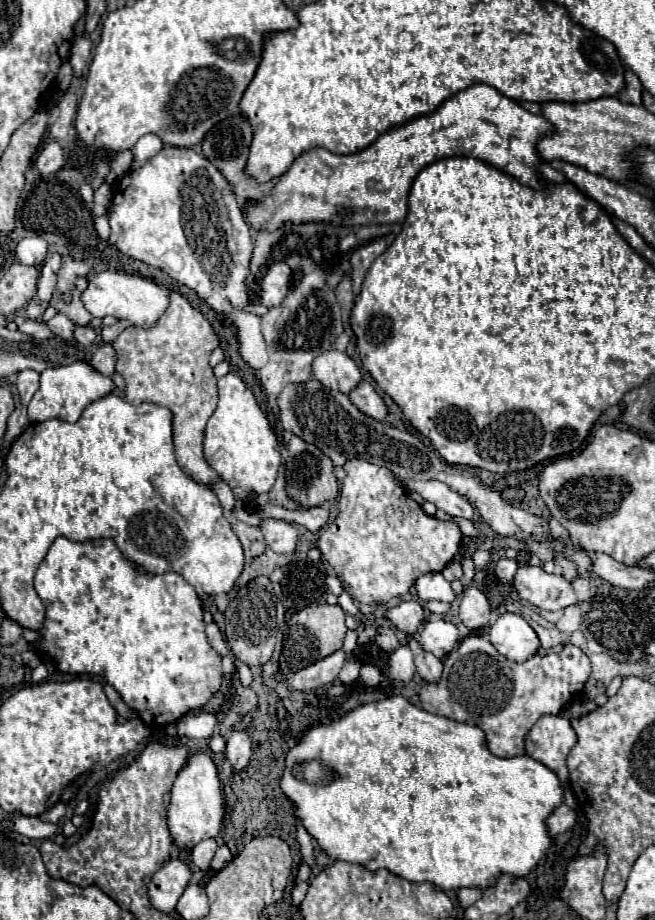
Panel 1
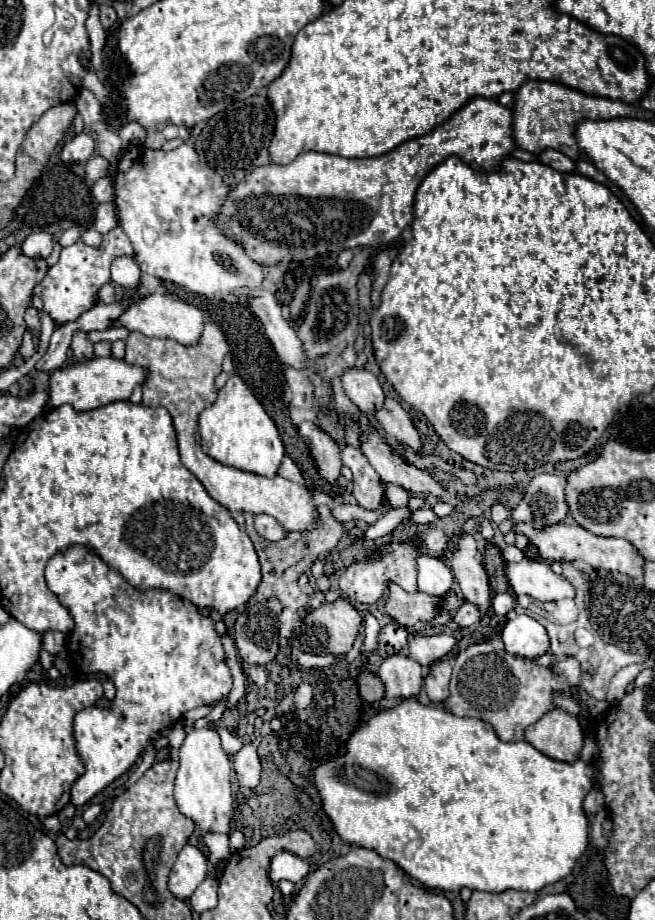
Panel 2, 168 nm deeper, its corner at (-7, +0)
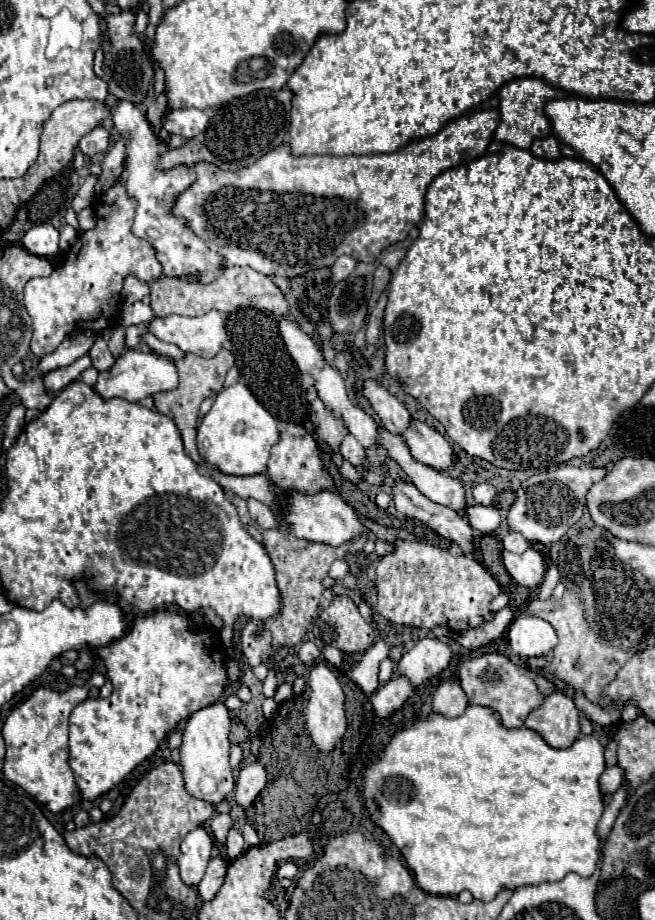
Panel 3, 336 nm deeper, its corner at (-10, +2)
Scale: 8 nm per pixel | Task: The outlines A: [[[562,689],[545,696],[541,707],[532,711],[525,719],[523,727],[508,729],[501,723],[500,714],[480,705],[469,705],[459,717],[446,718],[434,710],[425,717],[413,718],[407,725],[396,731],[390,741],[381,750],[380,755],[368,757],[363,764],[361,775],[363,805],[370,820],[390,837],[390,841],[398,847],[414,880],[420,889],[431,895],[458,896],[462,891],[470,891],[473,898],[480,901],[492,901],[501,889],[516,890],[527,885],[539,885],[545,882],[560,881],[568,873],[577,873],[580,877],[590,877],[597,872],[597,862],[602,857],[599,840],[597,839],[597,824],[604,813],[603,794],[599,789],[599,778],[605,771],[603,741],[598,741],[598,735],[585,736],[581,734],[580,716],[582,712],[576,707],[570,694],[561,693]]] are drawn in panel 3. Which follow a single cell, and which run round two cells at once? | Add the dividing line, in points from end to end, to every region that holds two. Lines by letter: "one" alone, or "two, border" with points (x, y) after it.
A: two, border (524, 726), (531, 728), (549, 746), (556, 748), (570, 746), (581, 734)

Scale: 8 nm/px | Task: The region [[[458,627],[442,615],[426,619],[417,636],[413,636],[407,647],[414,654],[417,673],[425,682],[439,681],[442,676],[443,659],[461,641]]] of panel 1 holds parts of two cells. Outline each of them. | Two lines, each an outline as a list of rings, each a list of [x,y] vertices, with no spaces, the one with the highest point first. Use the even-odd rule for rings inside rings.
[[[442,615],[426,619],[416,638],[425,651],[443,660],[461,641],[458,627]]]
[[[415,636],[408,641],[407,647],[414,654],[414,663],[420,677],[425,682],[439,681],[439,677],[442,676],[443,660],[425,651]]]

